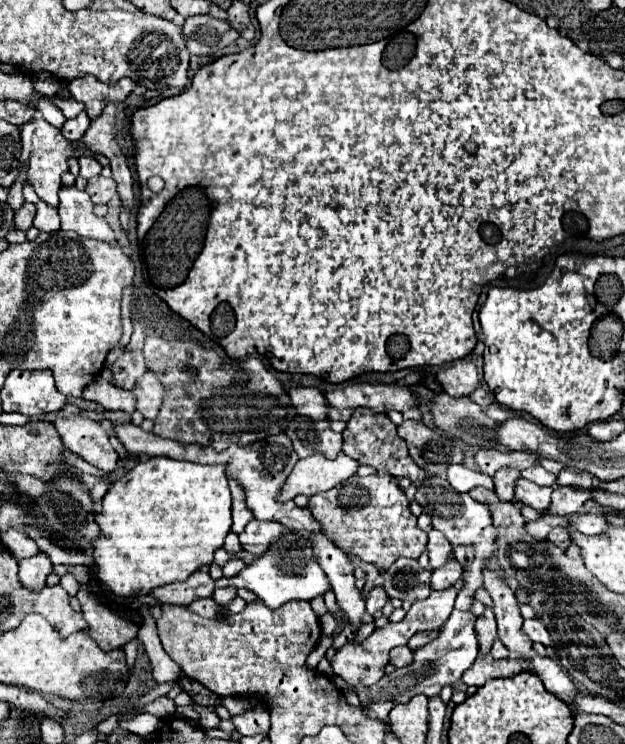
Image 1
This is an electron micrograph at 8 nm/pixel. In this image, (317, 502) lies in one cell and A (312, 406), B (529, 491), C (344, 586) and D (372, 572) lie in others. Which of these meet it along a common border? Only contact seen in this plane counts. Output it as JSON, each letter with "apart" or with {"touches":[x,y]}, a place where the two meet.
{"A":"apart","B":"apart","C":{"touches":[334,543]},"D":{"touches":[372,564]}}

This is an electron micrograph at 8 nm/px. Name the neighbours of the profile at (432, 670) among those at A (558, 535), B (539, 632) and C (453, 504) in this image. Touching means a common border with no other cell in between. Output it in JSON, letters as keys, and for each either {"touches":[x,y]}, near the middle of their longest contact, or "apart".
{"A":"apart","B":"apart","C":{"touches":[461,609]}}

